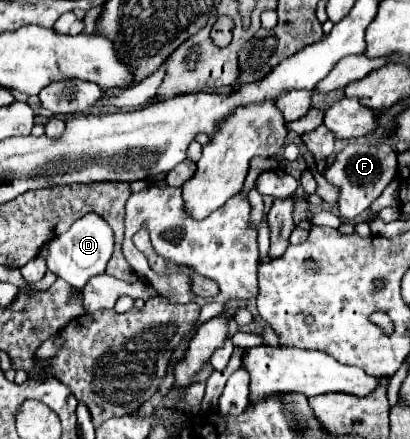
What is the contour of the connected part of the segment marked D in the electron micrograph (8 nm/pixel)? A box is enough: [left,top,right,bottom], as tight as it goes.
[46,212,114,290]

